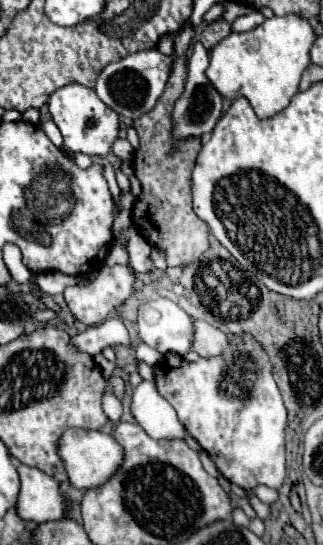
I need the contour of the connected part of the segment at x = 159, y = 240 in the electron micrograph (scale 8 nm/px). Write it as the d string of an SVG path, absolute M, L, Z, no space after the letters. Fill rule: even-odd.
M187 20L179 32L175 34L175 52L173 52L173 70L171 76L167 80L165 92L161 94L161 98L157 100L155 108L151 112L147 112L147 116L141 116L139 120L133 122L137 134L139 134L139 150L133 152L131 158L131 166L135 176L141 182L141 194L135 200L131 218L133 222L139 220L139 210L145 216L145 228L139 226L145 234L145 238L149 240L151 246L159 248L165 254L167 266L187 266L195 260L199 260L207 250L209 250L209 228L207 224L197 218L197 214L193 212L193 166L197 160L197 154L201 150L201 138L199 136L191 136L185 140L177 140L173 136L173 106L175 102L183 96L185 92L185 78L187 78L187 50L191 44L195 30L191 26L191 20Z

